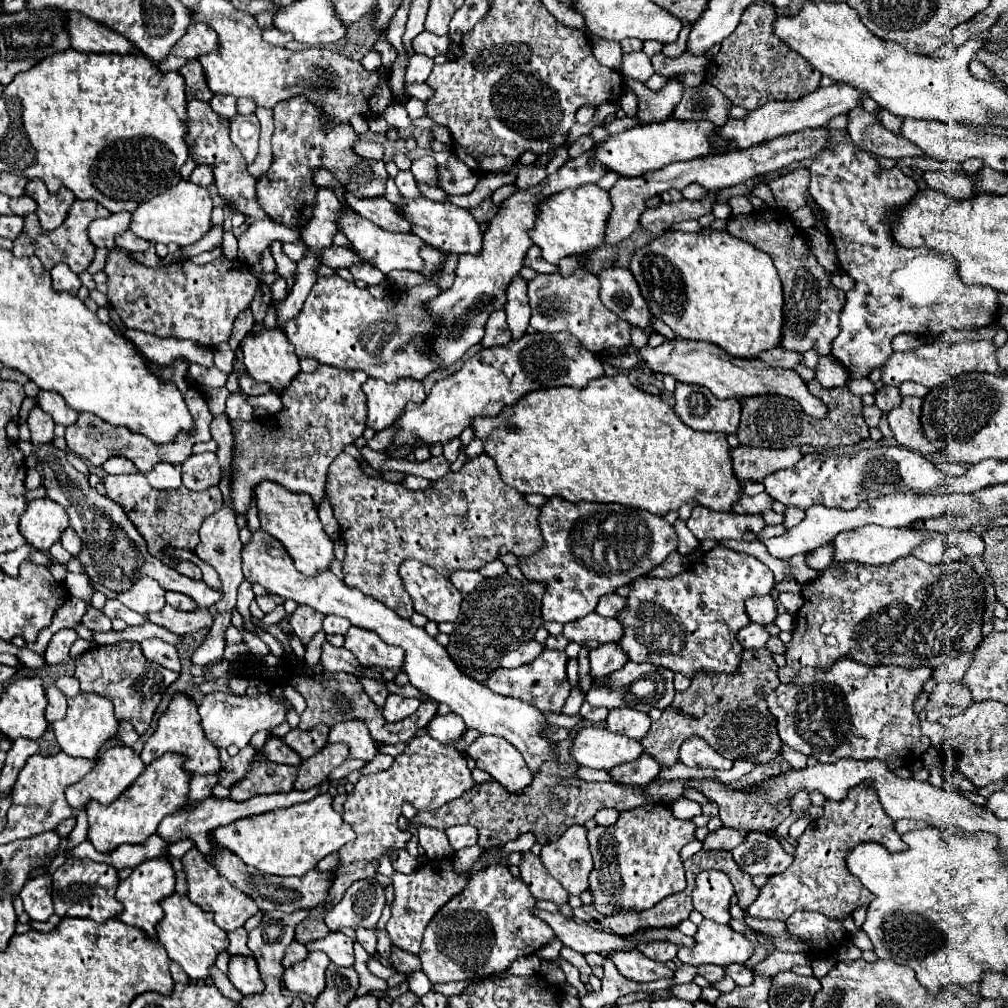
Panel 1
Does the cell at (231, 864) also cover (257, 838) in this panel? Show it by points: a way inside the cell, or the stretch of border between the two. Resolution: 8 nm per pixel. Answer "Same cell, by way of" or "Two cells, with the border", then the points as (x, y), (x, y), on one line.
Two cells, with the border (210, 836), (219, 845), (235, 852), (248, 866), (253, 866), (263, 873), (285, 877), (300, 877), (307, 874), (310, 870), (316, 869)

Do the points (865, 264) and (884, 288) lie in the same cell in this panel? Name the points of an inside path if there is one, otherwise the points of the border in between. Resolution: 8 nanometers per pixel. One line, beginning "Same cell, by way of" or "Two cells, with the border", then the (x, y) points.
Same cell, by way of (869, 280)

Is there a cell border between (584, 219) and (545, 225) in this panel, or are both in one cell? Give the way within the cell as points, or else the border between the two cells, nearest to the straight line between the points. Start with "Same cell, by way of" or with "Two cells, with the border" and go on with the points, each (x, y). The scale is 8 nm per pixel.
Same cell, by way of (572, 230)

